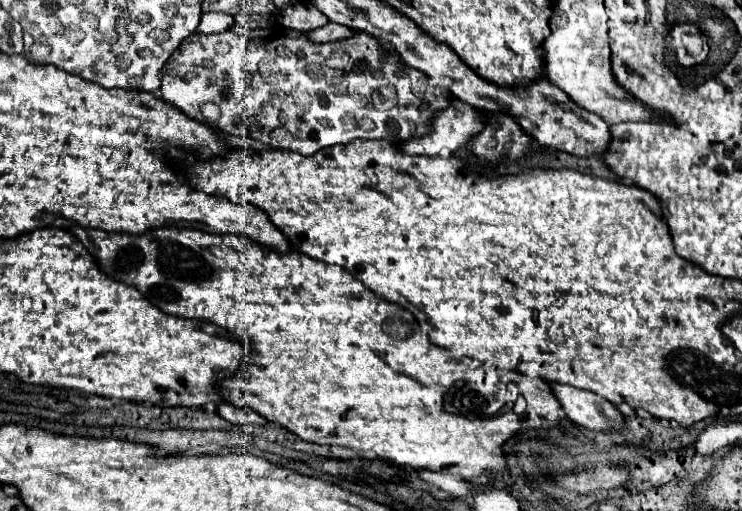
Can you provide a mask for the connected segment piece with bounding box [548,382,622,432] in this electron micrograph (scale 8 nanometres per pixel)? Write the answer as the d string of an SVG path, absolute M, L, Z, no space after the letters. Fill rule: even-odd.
M550 382L548 386L552 388L556 400L560 402L564 414L576 424L588 430L604 430L604 432L622 428L622 414L606 398L588 390L578 390L568 384Z

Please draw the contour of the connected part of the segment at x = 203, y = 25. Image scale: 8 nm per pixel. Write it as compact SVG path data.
M208 12L202 14L202 22L198 26L196 32L204 32L204 34L212 34L212 32L224 32L228 30L236 20L224 12Z

